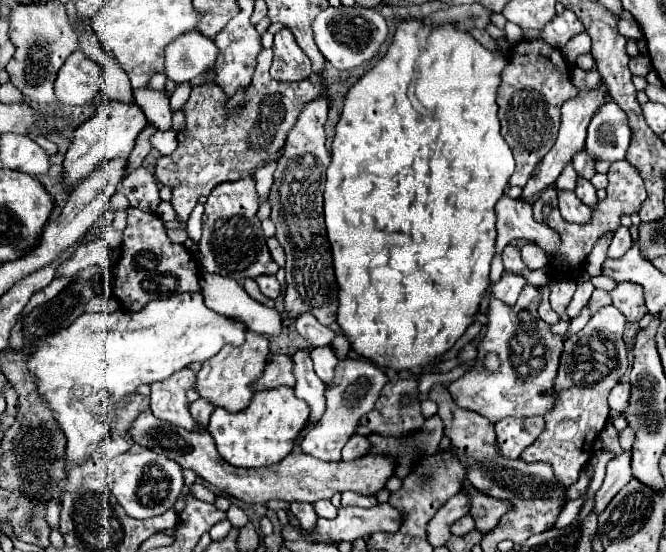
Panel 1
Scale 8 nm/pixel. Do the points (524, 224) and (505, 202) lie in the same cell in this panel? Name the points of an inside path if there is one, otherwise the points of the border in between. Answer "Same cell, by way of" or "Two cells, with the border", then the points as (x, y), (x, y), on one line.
Same cell, by way of (519, 223)

